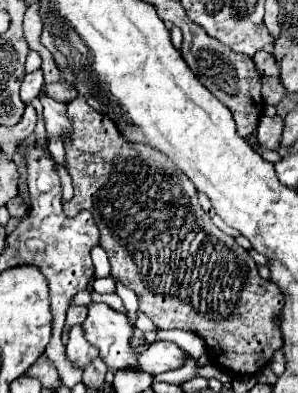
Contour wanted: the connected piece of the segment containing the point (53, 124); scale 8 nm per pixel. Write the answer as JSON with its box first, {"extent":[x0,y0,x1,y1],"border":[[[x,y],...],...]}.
{"extent":[39,92,72,141],"border":[[[42,92],[39,93],[39,98],[42,99],[42,107],[44,107],[42,117],[44,117],[48,139],[66,141],[70,137],[70,129],[72,129],[70,119],[66,115],[66,105],[50,99]]]}

